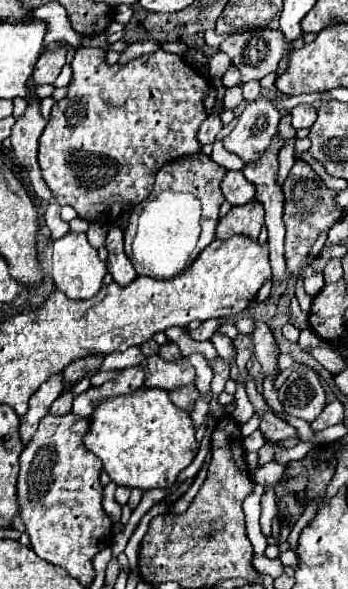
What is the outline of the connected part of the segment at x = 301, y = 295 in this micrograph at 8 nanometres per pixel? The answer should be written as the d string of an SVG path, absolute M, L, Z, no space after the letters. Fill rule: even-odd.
M299 277L300 281L297 282L295 296L299 301L299 305L303 311L309 312L312 305L313 297L311 297L308 293L306 293L303 281L301 277Z

